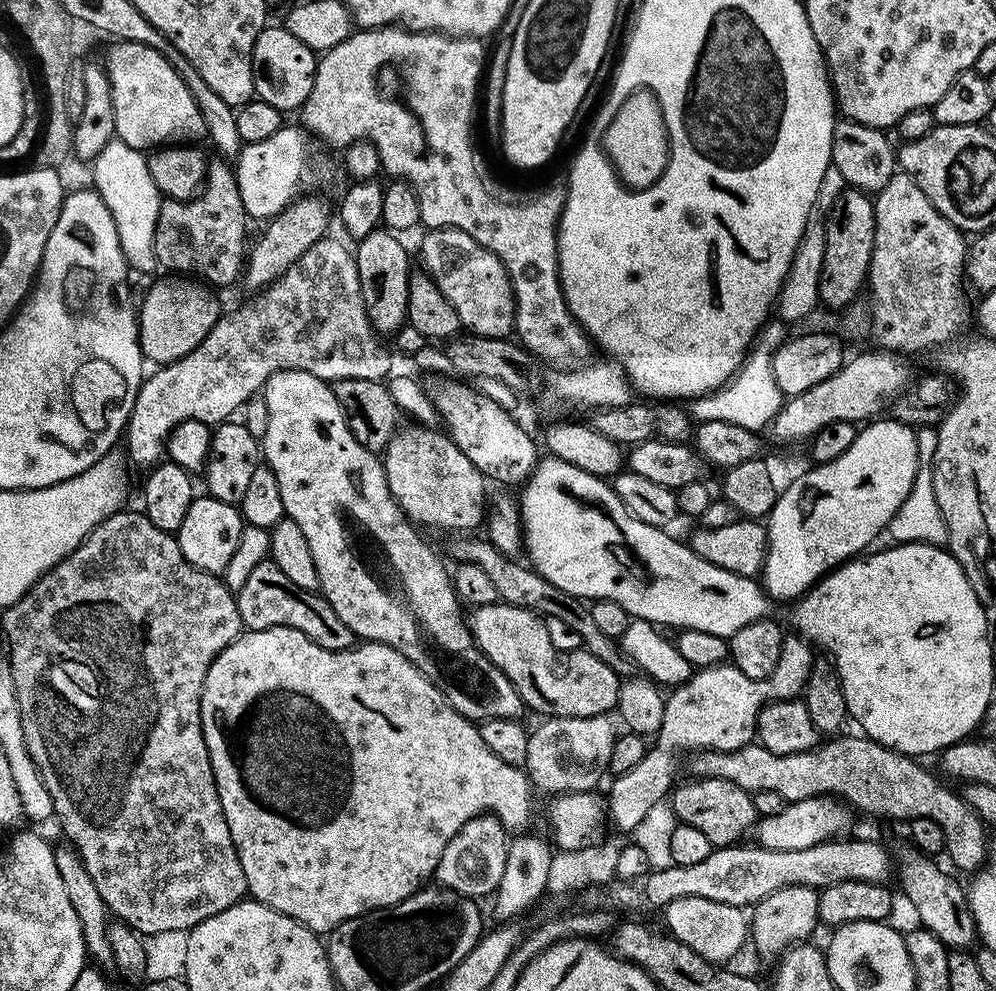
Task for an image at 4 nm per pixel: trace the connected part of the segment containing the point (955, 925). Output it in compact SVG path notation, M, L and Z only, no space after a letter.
M911 846L900 848L894 852L895 867L900 872L900 888L906 899L912 903L916 916L921 925L935 934L945 948L949 950L968 950L977 943L978 933L972 911L968 905L968 894L965 885L951 880L942 869L936 865L937 861L931 856Z

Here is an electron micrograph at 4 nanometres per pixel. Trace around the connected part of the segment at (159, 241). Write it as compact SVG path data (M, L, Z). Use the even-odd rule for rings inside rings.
M216 158L209 163L206 187L201 195L193 200L165 199L160 205L156 233L154 234L154 254L161 269L169 268L169 273L179 274L184 278L195 278L205 285L232 284L241 279L246 263L246 244L244 235L248 232L250 217L242 206L242 198L236 192L236 178L227 161Z

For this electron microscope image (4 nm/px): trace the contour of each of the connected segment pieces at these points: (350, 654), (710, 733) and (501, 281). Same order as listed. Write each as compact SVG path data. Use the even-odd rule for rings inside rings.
M267 628L257 632L248 630L214 658L200 695L202 734L212 763L218 798L230 826L236 853L242 862L242 874L246 874L247 895L260 904L294 918L317 934L327 934L342 922L361 916L363 912L400 904L410 898L410 894L425 887L426 882L433 879L442 850L448 843L455 841L463 827L476 817L491 813L505 829L524 830L532 816L534 788L523 767L507 764L492 752L488 743L481 738L479 727L458 714L435 682L426 678L426 674L422 674L414 662L398 654L398 650L371 642L357 645L357 648L335 652L328 648L332 646L316 644L306 634L293 628Z
M788 634L784 637L782 652L778 658L778 665L774 668L774 674L770 674L767 679L749 679L734 664L725 662L701 668L695 671L685 684L675 687L665 699L662 726L655 735L654 746L652 744L647 749L646 755L634 768L617 775L610 792L606 794L606 810L609 821L611 823L613 821L618 829L624 831L624 834L630 834L644 819L644 815L647 814L650 807L669 795L673 787L671 777L676 768L675 755L678 750L708 748L718 750L717 753L723 754L731 753L751 743L755 739L757 714L765 704L770 701L795 699L803 693L814 663L812 651L814 651L813 647L805 637Z
M433 228L423 234L424 241L420 244L423 271L431 276L438 290L442 290L461 325L477 336L507 337L514 328L516 304L504 263L490 250L474 242L470 234L457 228Z

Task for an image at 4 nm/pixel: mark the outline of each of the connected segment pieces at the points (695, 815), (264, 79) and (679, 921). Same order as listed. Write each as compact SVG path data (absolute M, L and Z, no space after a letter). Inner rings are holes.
M721 776L702 778L679 786L671 793L670 801L677 819L702 830L713 847L727 847L737 843L746 830L751 829L758 815L751 793L740 789L732 781Z
M265 26L258 34L258 42L254 42L253 86L259 100L280 113L289 114L295 108L303 109L306 98L310 98L318 56L306 42L298 42L287 26L272 27Z
M706 898L676 899L667 905L664 915L667 931L709 963L727 963L742 944L747 943L750 934L750 924L743 909Z

